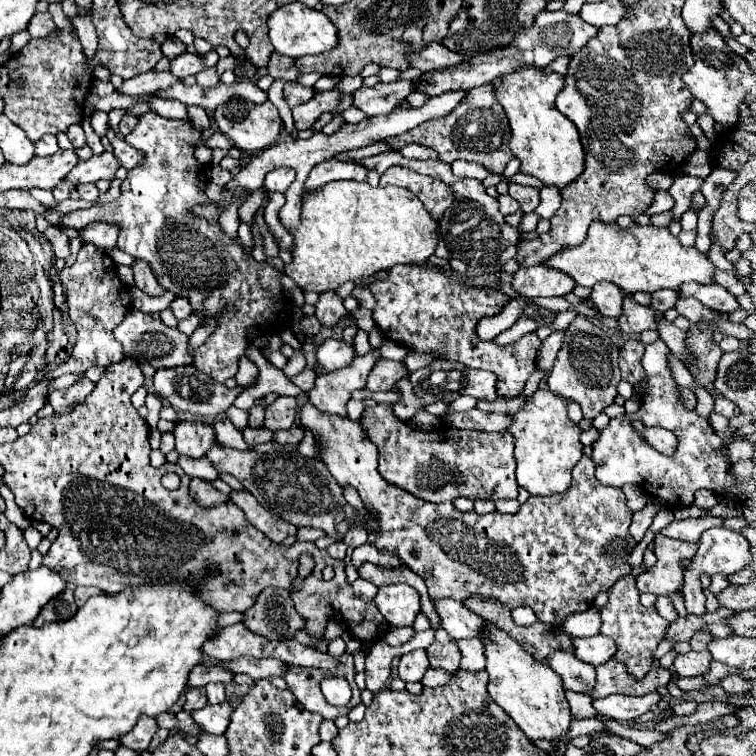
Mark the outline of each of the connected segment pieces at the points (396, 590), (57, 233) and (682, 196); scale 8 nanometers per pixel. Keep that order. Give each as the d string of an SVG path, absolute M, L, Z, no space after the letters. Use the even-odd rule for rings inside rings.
M388 584L378 590L376 606L390 626L412 626L420 612L420 594L408 584Z
M40 218L40 234L46 236L46 240L52 244L54 248L54 254L56 258L66 258L70 254L70 248L68 248L68 236L58 228L58 226L52 226L50 222L46 222L44 218Z
M674 172L672 174L672 180L674 182L668 188L668 194L674 198L674 208L670 212L672 212L672 222L676 222L688 210L690 198L692 198L694 192L700 190L702 180L700 178L694 178L694 176L684 176L682 172Z

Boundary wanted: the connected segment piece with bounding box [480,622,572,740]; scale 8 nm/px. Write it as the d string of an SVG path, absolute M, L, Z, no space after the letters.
M492 622L484 624L484 628L480 630L480 640L484 644L484 656L488 660L486 672L490 674L490 682L488 682L490 698L504 708L504 712L516 722L516 726L530 740L538 740L538 738L562 740L568 734L572 722L562 678L548 664L538 662L512 636L508 636Z

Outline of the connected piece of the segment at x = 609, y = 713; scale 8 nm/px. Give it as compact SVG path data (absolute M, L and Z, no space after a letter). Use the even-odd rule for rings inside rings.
M658 692L646 694L642 698L624 696L624 694L612 694L612 696L606 696L602 700L594 700L594 708L596 708L598 716L604 716L608 720L630 722L630 720L638 718L640 714L648 712L654 704L658 704L660 698L662 696Z

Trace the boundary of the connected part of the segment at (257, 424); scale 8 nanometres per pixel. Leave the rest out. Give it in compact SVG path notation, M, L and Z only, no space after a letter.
M258 398L250 410L248 426L250 428L264 428L264 412L266 412L266 402L262 398Z

